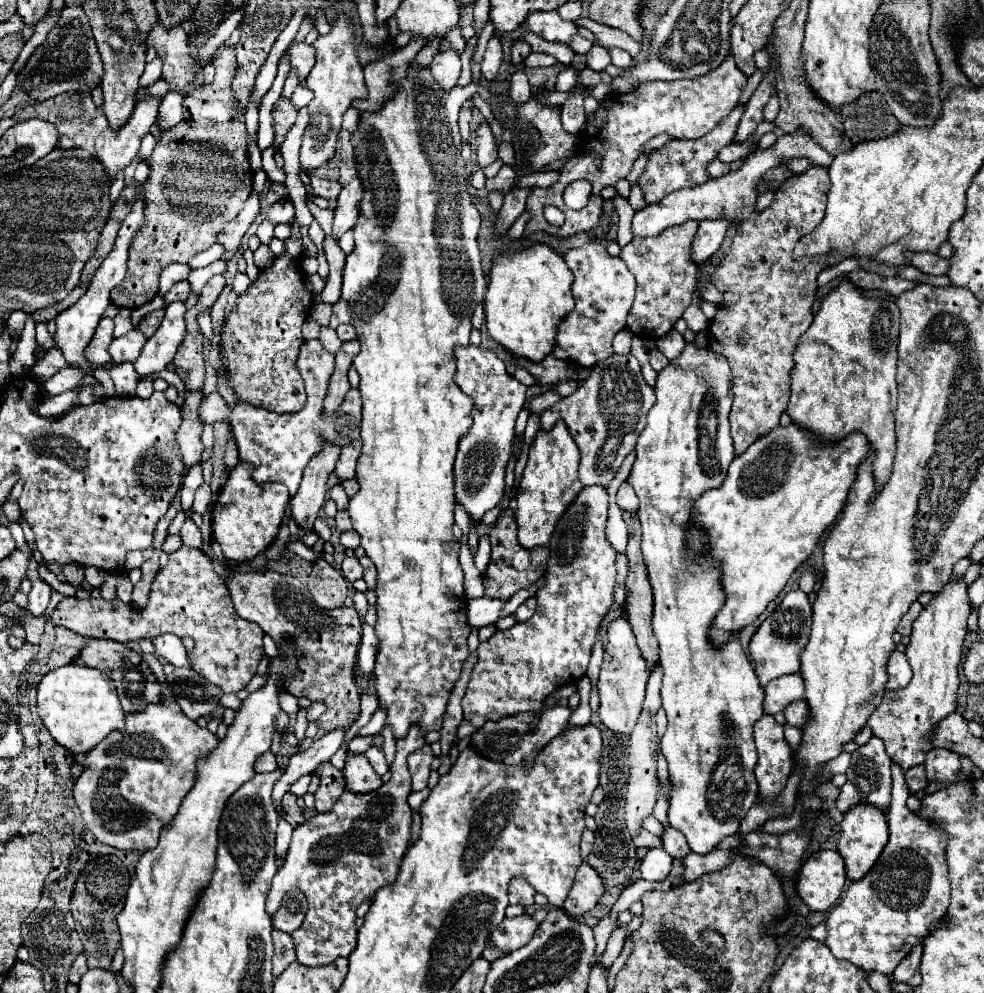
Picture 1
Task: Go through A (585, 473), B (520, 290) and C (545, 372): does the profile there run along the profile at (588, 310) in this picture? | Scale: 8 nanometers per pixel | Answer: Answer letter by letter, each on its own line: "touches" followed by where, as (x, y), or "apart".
A: touches (601, 359)
B: touches (571, 295)
C: touches (578, 363)

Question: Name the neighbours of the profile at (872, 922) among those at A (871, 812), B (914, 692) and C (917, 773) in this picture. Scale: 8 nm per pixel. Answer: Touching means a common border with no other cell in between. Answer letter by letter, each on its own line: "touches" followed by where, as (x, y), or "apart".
A: touches (881, 852)
B: touches (899, 765)
C: touches (907, 782)

